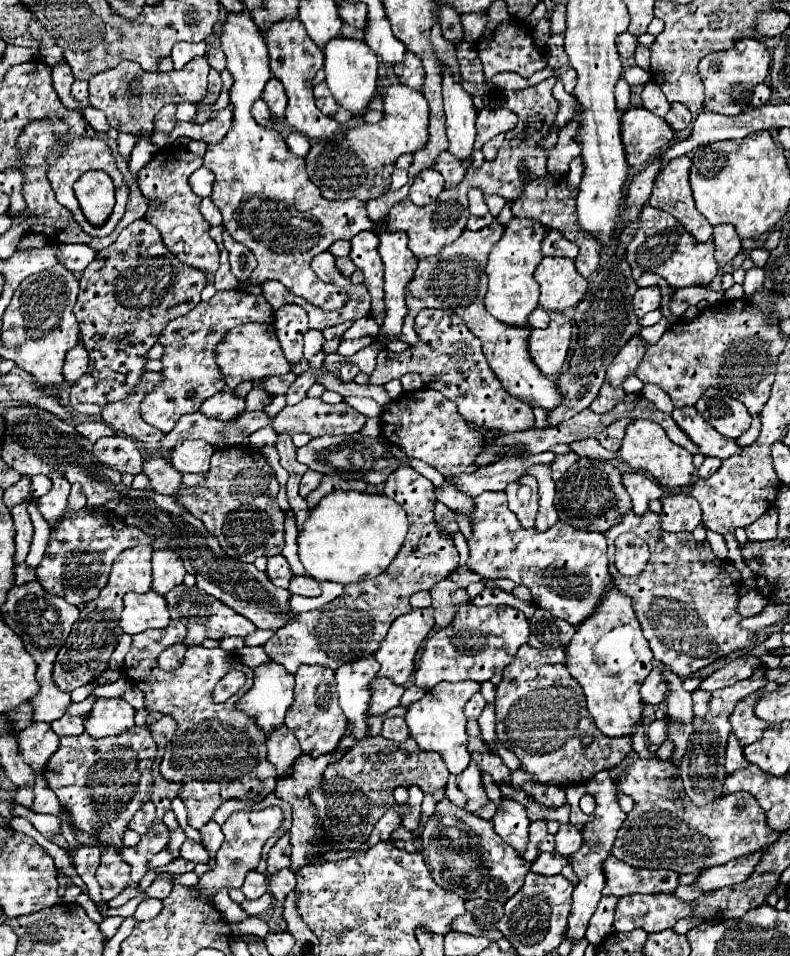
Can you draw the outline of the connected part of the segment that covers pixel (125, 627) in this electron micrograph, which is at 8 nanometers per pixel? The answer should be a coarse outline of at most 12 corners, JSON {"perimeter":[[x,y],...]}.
{"perimeter":[[156,592],[124,596],[124,634],[166,628],[170,614]]}

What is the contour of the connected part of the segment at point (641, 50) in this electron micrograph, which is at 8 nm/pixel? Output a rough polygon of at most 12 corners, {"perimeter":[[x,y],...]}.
{"perimeter":[[638,46],[634,60],[650,72],[650,48]]}

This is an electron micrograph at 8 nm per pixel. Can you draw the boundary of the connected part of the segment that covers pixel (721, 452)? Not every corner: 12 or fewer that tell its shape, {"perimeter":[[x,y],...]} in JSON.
{"perimeter":[[694,406],[672,418],[702,456],[726,460],[740,448],[718,434]]}

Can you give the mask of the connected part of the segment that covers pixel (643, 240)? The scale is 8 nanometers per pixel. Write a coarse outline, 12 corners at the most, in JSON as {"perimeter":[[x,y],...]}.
{"perimeter":[[652,206],[626,248],[634,278],[672,288],[710,282],[714,242],[698,242]]}

